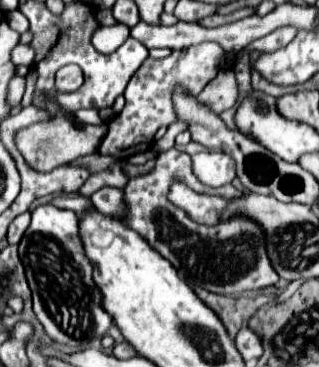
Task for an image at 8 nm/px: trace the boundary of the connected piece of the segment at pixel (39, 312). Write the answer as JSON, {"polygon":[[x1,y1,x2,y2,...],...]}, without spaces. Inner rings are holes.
{"polygon":[[39,205,31,211,31,225,27,227,21,243,19,243,19,255,27,271,27,281,33,291,33,311,41,325,45,327,47,335,57,343,67,343,75,347,83,347,89,339,103,337,105,331,113,325,111,317,101,305,101,293,97,285,91,279,91,263,83,253,81,239,77,237,79,231,79,217,73,211,55,209,55,205]]}

